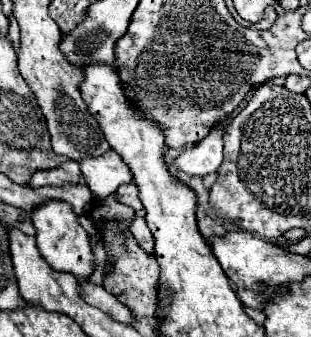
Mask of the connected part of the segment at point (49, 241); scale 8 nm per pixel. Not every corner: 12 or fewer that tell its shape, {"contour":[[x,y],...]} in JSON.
{"contour":[[61,200],[35,208],[37,248],[57,272],[87,280],[89,234]]}

